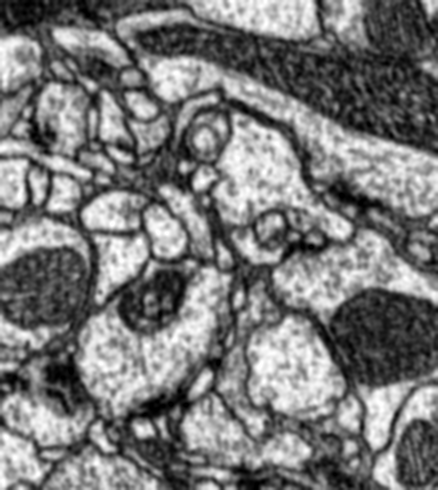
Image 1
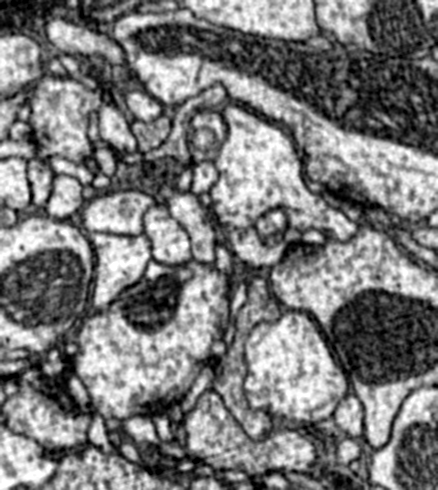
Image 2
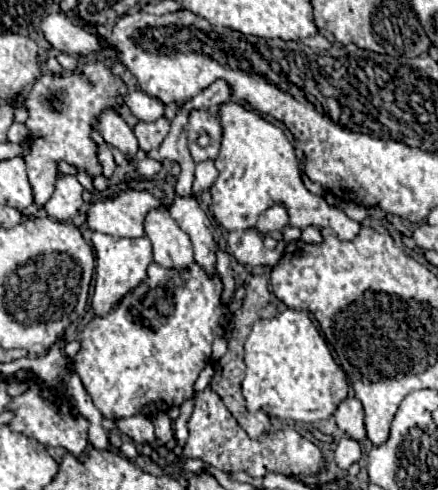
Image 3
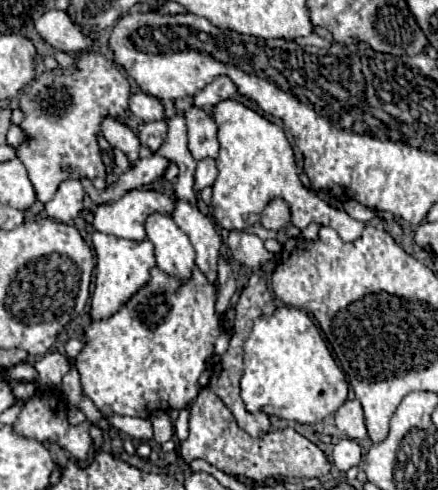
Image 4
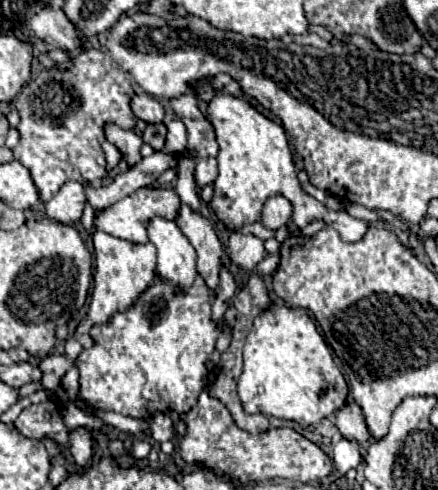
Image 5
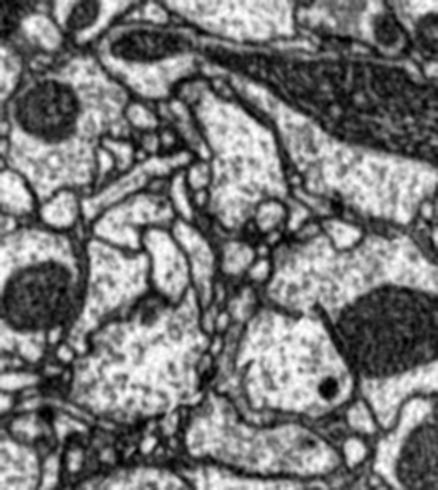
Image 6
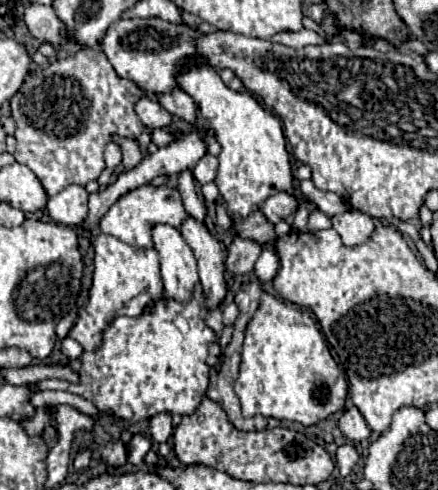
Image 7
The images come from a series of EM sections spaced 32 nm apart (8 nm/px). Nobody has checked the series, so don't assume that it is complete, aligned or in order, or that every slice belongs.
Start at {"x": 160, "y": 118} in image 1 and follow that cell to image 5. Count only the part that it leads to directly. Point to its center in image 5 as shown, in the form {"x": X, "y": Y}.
{"x": 153, "y": 134}

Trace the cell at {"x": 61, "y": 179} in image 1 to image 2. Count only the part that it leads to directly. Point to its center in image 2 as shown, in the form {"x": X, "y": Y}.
{"x": 67, "y": 195}

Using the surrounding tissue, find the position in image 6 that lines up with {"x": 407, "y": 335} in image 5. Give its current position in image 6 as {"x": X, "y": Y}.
{"x": 415, "y": 329}

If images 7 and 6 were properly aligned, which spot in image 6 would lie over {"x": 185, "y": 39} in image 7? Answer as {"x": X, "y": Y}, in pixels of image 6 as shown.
{"x": 177, "y": 45}

